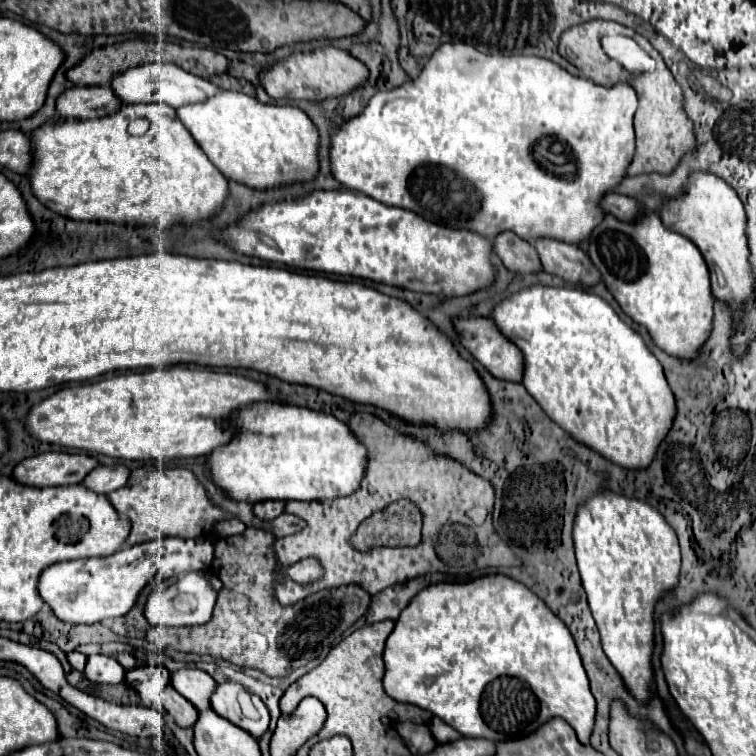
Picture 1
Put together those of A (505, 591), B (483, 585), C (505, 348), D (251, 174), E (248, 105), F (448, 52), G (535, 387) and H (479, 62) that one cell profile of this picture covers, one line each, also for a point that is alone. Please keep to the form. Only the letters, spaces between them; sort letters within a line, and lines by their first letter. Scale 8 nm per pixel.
A B
C
D E
F H
G

